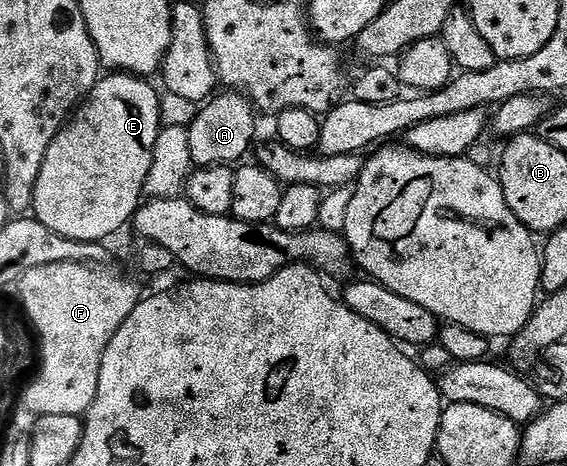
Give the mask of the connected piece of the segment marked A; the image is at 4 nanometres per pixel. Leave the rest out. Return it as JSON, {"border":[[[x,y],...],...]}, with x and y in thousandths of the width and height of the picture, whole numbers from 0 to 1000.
{"border":[[[402,193],[393,202],[400,204],[381,202],[356,223],[354,234],[346,236],[344,258],[330,275],[333,285],[333,337],[346,361],[407,358],[420,352],[423,345],[434,343],[429,339],[434,337],[436,322],[441,320],[443,305],[450,298],[450,247],[453,249],[450,223],[436,206],[423,204],[418,195]]]}

